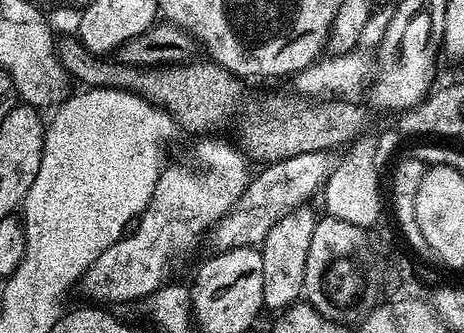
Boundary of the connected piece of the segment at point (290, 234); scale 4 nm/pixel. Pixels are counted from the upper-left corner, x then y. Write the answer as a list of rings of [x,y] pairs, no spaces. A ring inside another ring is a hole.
[[[303,207],[284,215],[261,243],[264,259],[264,299],[267,310],[281,311],[290,305],[299,304],[303,296],[304,267],[308,267],[308,246],[312,244],[312,231],[316,231],[316,213]]]

